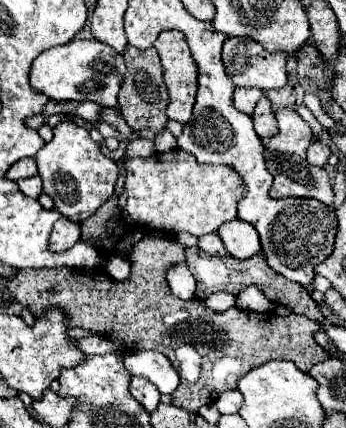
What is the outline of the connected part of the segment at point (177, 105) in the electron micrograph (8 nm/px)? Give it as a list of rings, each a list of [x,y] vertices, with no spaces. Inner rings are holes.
[[[164,31],[154,43],[160,53],[164,67],[164,81],[170,93],[170,105],[166,109],[168,119],[180,121],[186,125],[192,117],[192,107],[196,101],[198,73],[196,63],[192,61],[188,43],[180,31]]]

